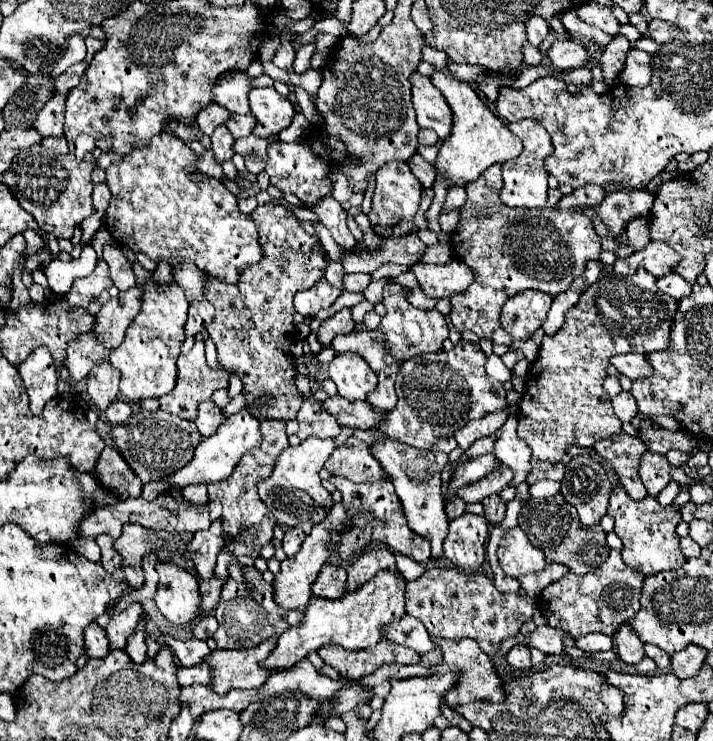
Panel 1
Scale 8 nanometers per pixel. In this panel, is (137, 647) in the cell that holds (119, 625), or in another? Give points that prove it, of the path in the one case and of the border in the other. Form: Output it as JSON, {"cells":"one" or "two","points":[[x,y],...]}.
{"cells":"two","points":[[124,650],[124,648],[128,645],[128,638],[130,636],[133,636],[133,633],[137,628],[137,623],[141,618],[142,612],[144,612]]}

